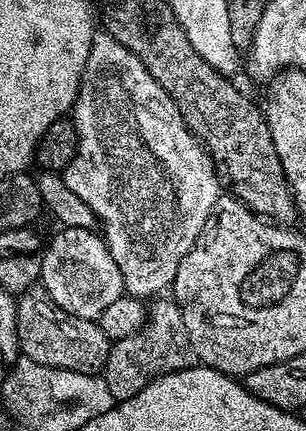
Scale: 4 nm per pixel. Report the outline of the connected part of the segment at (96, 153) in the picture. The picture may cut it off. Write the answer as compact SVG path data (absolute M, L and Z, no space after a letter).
M112 38L93 43L70 119L76 128L76 153L62 170L65 186L91 208L102 226L104 223L104 242L114 262L118 262L125 293L141 298L163 293L160 291L171 285L182 258L194 246L214 202L222 194L210 154L190 131L170 94L158 86L130 49Z

